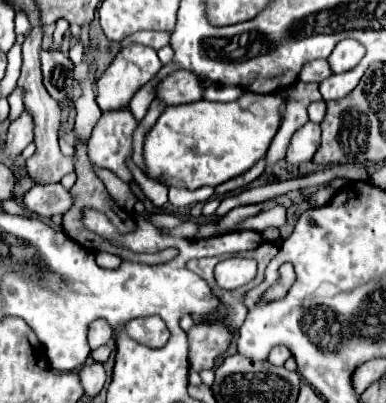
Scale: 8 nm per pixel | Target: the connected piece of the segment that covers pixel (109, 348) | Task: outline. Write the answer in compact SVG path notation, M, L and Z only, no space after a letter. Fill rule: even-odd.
M114 333L114 335L112 335L110 343L102 345L102 347L100 347L100 349L96 349L96 351L92 351L92 353L90 353L90 357L92 357L94 361L100 361L100 363L104 363L104 361L110 357L110 353L114 351L114 347L116 347L116 339L118 339L118 333Z

